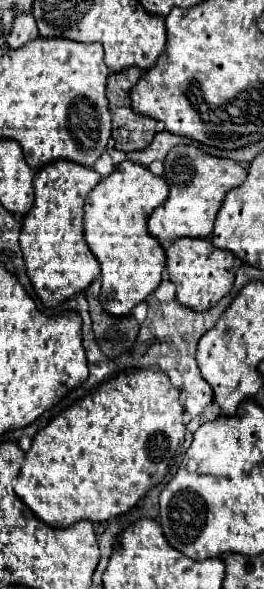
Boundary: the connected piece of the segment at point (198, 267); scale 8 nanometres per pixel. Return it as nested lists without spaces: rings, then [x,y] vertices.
[[[180,237],[166,249],[166,269],[170,281],[176,285],[176,299],[196,311],[216,305],[234,285],[234,255],[226,249],[214,247],[210,237]]]

